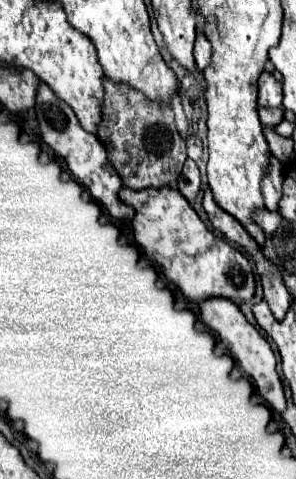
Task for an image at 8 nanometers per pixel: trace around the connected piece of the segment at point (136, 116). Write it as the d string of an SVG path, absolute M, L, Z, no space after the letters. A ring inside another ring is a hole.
M107 79L103 123L99 125L97 137L105 145L109 161L119 173L125 187L135 191L149 187L177 187L179 173L187 159L187 151L185 139L181 139L175 129L171 109L161 111L157 101L147 101L141 93L135 93L127 85L115 85Z

